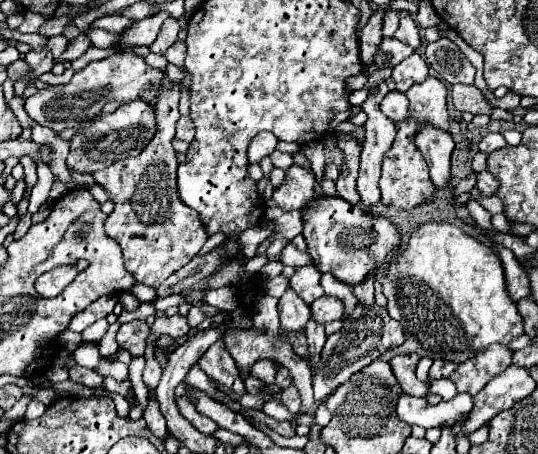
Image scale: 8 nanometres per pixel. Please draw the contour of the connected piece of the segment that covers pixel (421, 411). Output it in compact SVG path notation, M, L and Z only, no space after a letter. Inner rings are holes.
M401 394L397 404L397 416L407 424L417 424L421 428L443 428L455 426L469 418L473 410L473 398L469 394L457 394L449 402L439 402L437 406L429 406L425 398L411 398Z

